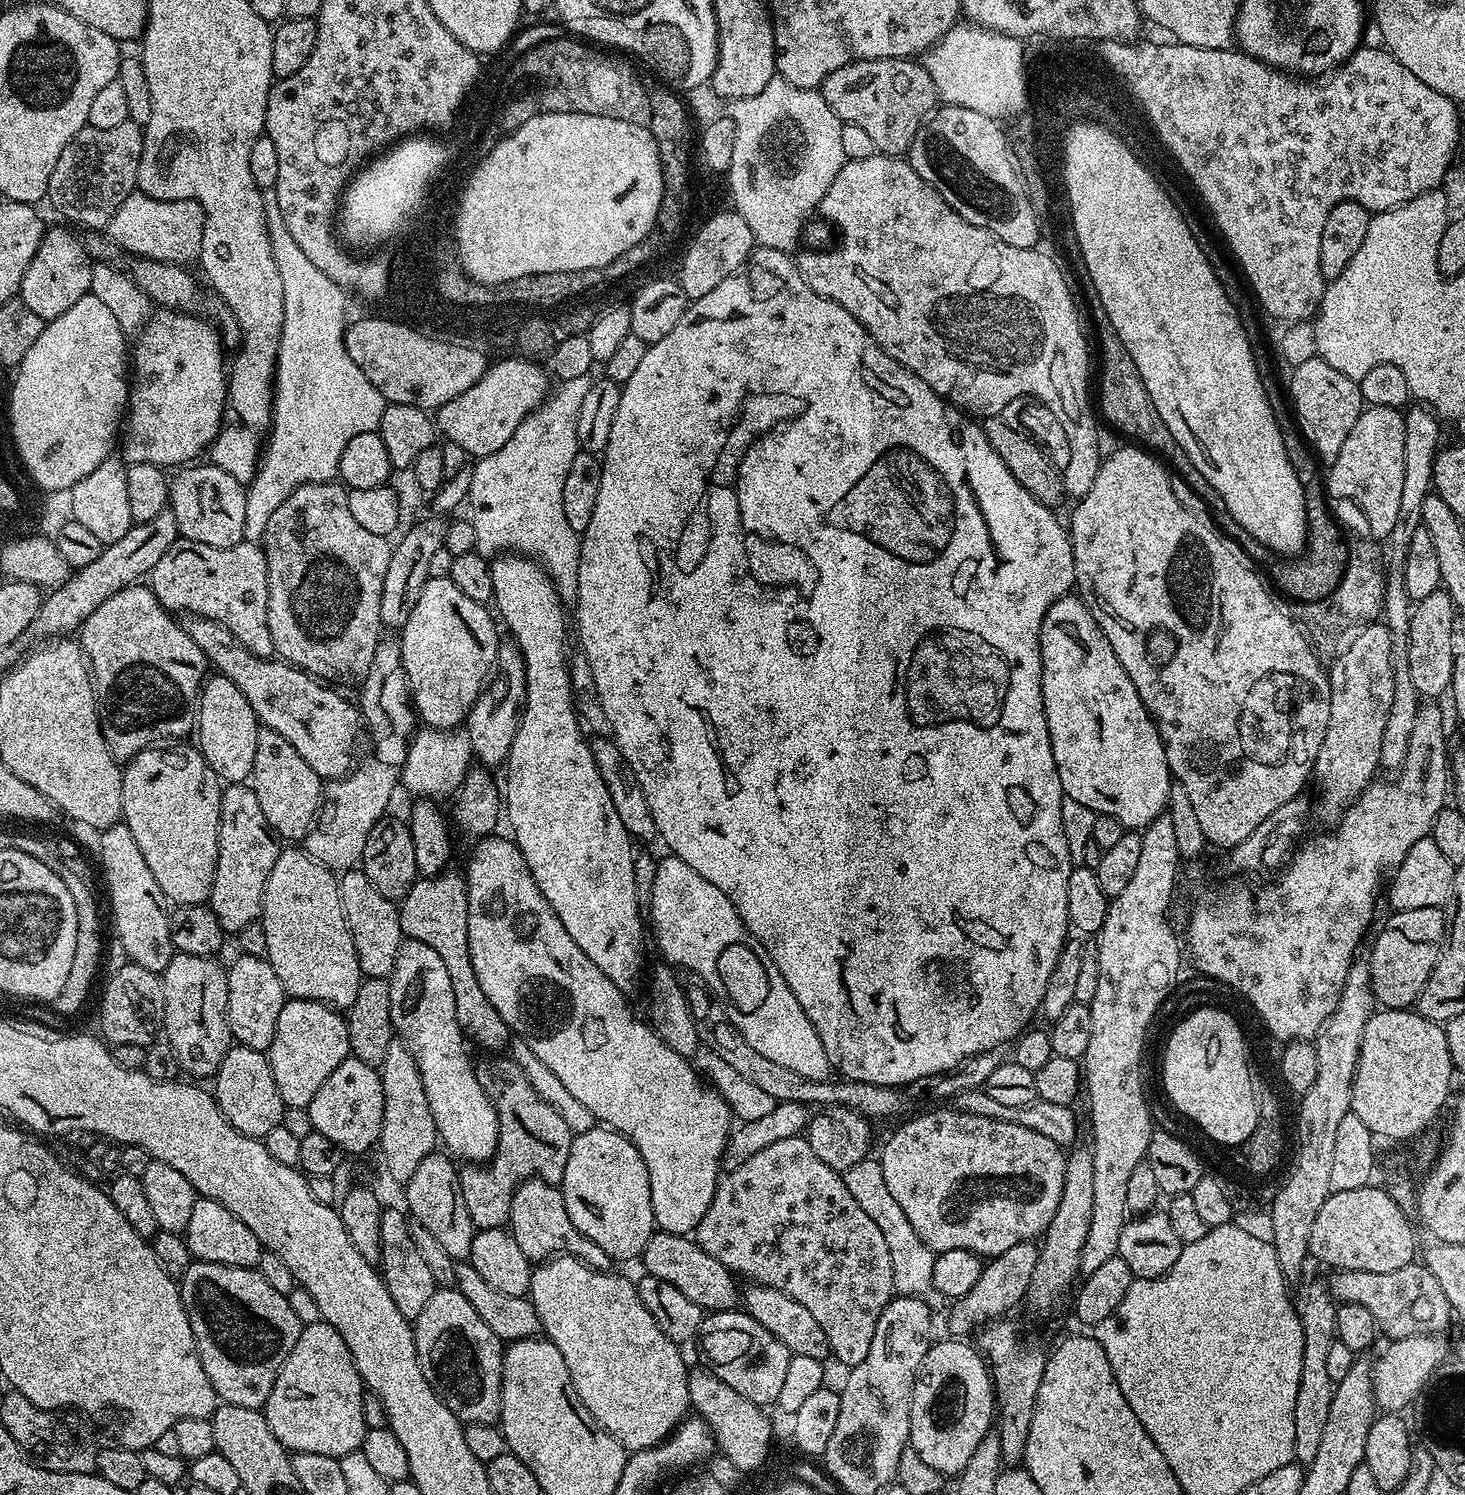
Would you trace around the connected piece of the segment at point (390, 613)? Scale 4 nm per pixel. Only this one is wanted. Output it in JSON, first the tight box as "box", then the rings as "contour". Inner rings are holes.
{"box":[380,514,449,630],"contour":[[[428,514],[425,520],[418,521],[400,541],[395,541],[390,554],[390,566],[386,569],[386,582],[382,582],[380,623],[385,629],[399,630],[406,626],[406,618],[410,618],[414,605],[418,603],[418,594],[422,594],[422,586],[426,586],[430,579],[436,555],[444,552],[448,525],[449,521],[445,517]]]}

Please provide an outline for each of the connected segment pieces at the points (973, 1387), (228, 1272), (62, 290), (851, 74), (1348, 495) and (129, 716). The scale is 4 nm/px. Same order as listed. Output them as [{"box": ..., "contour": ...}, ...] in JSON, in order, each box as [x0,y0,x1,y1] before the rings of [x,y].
[{"box":[910,1338,994,1478],"contour":[[[943,1338],[937,1339],[922,1358],[922,1366],[916,1375],[912,1387],[912,1401],[910,1402],[910,1447],[927,1462],[934,1466],[946,1478],[955,1478],[970,1462],[974,1450],[978,1450],[978,1442],[993,1427],[994,1424],[994,1389],[992,1373],[979,1351],[967,1339]]]},{"box":[178,1259,302,1409],"contour":[[[193,1259],[190,1267],[184,1271],[184,1275],[179,1277],[178,1287],[184,1309],[190,1318],[190,1330],[194,1334],[196,1343],[195,1354],[202,1362],[202,1370],[206,1370],[206,1378],[210,1378],[210,1386],[214,1386],[217,1397],[225,1404],[263,1409],[265,1402],[270,1398],[270,1390],[274,1390],[274,1382],[278,1378],[290,1350],[294,1350],[294,1342],[298,1342],[298,1334],[302,1327],[298,1314],[294,1314],[294,1310],[290,1310],[288,1297],[278,1294],[278,1290],[274,1290],[274,1286],[270,1286],[270,1282],[266,1282],[266,1278],[262,1278],[262,1274],[256,1268],[239,1268],[197,1259]]]},{"box":[18,227,94,322],"contour":[[[49,227],[45,231],[30,266],[26,266],[26,274],[22,274],[18,293],[22,303],[34,310],[34,314],[38,314],[45,322],[58,318],[58,314],[66,314],[66,310],[70,310],[78,298],[89,295],[92,291],[94,262],[84,248],[83,239],[79,235],[76,237],[71,227],[63,227]]]},{"box":[818,58,938,157],"contour":[[[912,58],[898,60],[859,60],[853,64],[842,66],[842,70],[834,70],[825,78],[818,89],[820,96],[826,100],[826,106],[838,114],[845,124],[862,126],[866,134],[874,141],[877,153],[885,156],[903,157],[907,153],[910,142],[920,125],[932,115],[938,104],[934,82],[927,73],[923,63]]]},{"box":[1327,404,1406,542],"contour":[[[1377,404],[1365,407],[1358,422],[1354,422],[1354,430],[1350,430],[1346,442],[1342,442],[1338,458],[1334,458],[1327,469],[1327,495],[1333,501],[1353,500],[1368,523],[1367,535],[1377,542],[1387,540],[1390,530],[1394,530],[1394,522],[1398,522],[1398,509],[1402,503],[1402,453],[1405,442],[1406,426],[1401,409]]]},{"box":[78,583,210,762],"contour":[[[147,583],[131,584],[106,598],[106,602],[102,602],[102,606],[98,606],[98,610],[94,610],[94,614],[90,614],[90,618],[80,625],[78,643],[90,665],[100,729],[117,762],[133,760],[147,748],[183,741],[180,739],[191,732],[193,735],[198,724],[200,689],[210,665],[202,650],[198,650],[194,638],[186,634],[183,623],[160,605]]]}]

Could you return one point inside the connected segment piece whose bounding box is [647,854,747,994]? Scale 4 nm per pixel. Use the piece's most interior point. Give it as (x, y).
(692, 921)

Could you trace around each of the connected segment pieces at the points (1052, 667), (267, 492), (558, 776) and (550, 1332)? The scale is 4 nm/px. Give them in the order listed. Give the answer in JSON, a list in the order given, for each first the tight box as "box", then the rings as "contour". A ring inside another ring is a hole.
[{"box":[1040,594,1174,830],"contour":[[[1065,594],[1046,610],[1040,623],[1040,661],[1042,662],[1042,698],[1046,710],[1046,722],[1050,730],[1050,746],[1054,750],[1054,766],[1058,766],[1058,778],[1062,782],[1064,795],[1074,798],[1074,802],[1082,802],[1082,806],[1090,806],[1090,810],[1094,810],[1097,816],[1118,818],[1118,822],[1122,822],[1126,830],[1143,830],[1150,822],[1154,822],[1154,818],[1165,815],[1174,777],[1166,762],[1164,743],[1142,698],[1138,698],[1138,690],[1134,690],[1134,682],[1130,682],[1130,674],[1126,674],[1122,662],[1118,662],[1118,654],[1114,654],[1110,642],[1106,642],[1106,634],[1102,634],[1098,622],[1094,622],[1094,614],[1090,614],[1090,610],[1079,595]]]},{"box":[244,202,384,542],"contour":[[[275,202],[266,203],[266,226],[270,234],[270,250],[274,250],[274,262],[278,265],[278,274],[282,277],[282,338],[278,346],[276,359],[276,383],[272,402],[272,426],[266,436],[262,448],[260,467],[256,469],[256,477],[247,485],[248,505],[246,506],[246,526],[244,540],[260,542],[264,539],[266,522],[270,522],[270,514],[286,502],[286,498],[298,486],[314,482],[335,481],[340,474],[342,450],[346,450],[346,442],[354,438],[354,434],[366,434],[377,431],[382,422],[384,395],[373,386],[370,378],[354,366],[350,354],[346,354],[344,345],[344,296],[345,289],[326,278],[306,253],[298,247],[298,242],[286,230],[286,222],[282,222],[282,214]]]},{"box":[491,554,646,994],"contour":[[[504,554],[504,555],[501,555],[501,556],[500,556],[500,557],[499,557],[499,558],[496,558],[496,559],[493,559],[493,560],[492,560],[492,561],[491,561],[491,565],[492,565],[492,577],[493,577],[493,578],[494,578],[494,608],[495,608],[495,611],[496,611],[496,612],[497,612],[497,613],[498,613],[498,616],[499,616],[499,612],[498,612],[498,611],[500,611],[500,616],[501,616],[501,617],[500,617],[500,616],[499,616],[499,619],[500,619],[500,620],[501,620],[501,621],[502,621],[502,624],[503,624],[503,620],[502,620],[502,619],[504,619],[504,624],[505,624],[505,626],[506,626],[506,627],[508,627],[508,628],[509,628],[509,630],[510,630],[510,631],[512,631],[512,636],[511,636],[511,639],[512,639],[512,640],[513,640],[513,641],[514,641],[514,642],[515,642],[515,644],[516,644],[516,645],[518,645],[518,647],[519,647],[519,648],[520,648],[520,653],[521,653],[521,654],[522,654],[522,658],[523,658],[523,659],[524,659],[524,665],[525,665],[525,666],[526,666],[526,698],[525,698],[525,699],[524,699],[524,710],[523,710],[523,712],[521,712],[521,713],[520,713],[520,725],[519,725],[519,726],[518,726],[518,734],[514,734],[514,742],[513,742],[513,743],[512,743],[512,745],[511,745],[511,746],[510,746],[510,754],[509,754],[509,755],[508,755],[508,762],[507,762],[507,765],[506,765],[506,771],[508,771],[508,788],[507,788],[507,784],[506,784],[506,820],[509,820],[509,822],[510,822],[510,823],[512,823],[512,832],[513,832],[513,833],[512,833],[512,832],[511,832],[511,835],[512,835],[512,836],[513,836],[513,837],[514,837],[514,839],[515,839],[515,841],[516,841],[516,844],[517,844],[517,845],[518,845],[518,846],[519,846],[519,848],[520,848],[520,849],[521,849],[521,850],[522,850],[522,858],[526,858],[526,866],[530,866],[530,874],[534,874],[534,882],[538,882],[538,890],[542,890],[542,894],[543,894],[543,895],[544,895],[544,897],[545,897],[545,898],[546,898],[546,902],[550,902],[550,906],[554,906],[554,914],[558,914],[558,918],[559,918],[559,919],[560,919],[560,921],[561,921],[561,922],[562,922],[562,926],[566,926],[566,930],[567,930],[567,931],[568,931],[568,933],[569,933],[569,934],[570,934],[570,938],[574,938],[574,942],[578,942],[578,950],[582,950],[582,954],[586,954],[586,958],[590,958],[590,962],[594,962],[594,966],[598,966],[598,970],[602,970],[602,974],[606,974],[606,978],[610,978],[610,982],[614,982],[614,986],[618,986],[618,987],[619,987],[619,988],[620,988],[620,991],[621,991],[621,992],[623,992],[623,993],[625,993],[625,994],[628,994],[628,993],[631,993],[631,991],[630,991],[630,990],[631,990],[631,988],[632,988],[632,987],[634,987],[634,986],[635,986],[635,984],[636,984],[636,979],[638,979],[638,978],[639,978],[639,976],[640,976],[640,967],[642,967],[642,966],[643,966],[643,964],[644,964],[644,936],[645,936],[645,940],[646,940],[646,924],[645,924],[645,921],[644,921],[644,924],[643,924],[643,922],[642,922],[642,921],[640,921],[640,919],[642,919],[642,913],[641,913],[641,911],[640,911],[640,908],[639,908],[639,906],[638,906],[638,899],[636,899],[636,898],[635,898],[635,888],[634,888],[634,862],[635,862],[635,860],[634,860],[634,849],[633,849],[633,850],[632,850],[632,847],[634,847],[634,841],[633,841],[633,839],[632,839],[632,837],[631,837],[631,836],[629,836],[629,835],[628,835],[628,831],[627,831],[627,830],[626,830],[626,826],[622,826],[622,821],[620,821],[620,819],[618,819],[618,813],[616,813],[616,811],[614,811],[614,802],[613,802],[613,801],[612,801],[612,799],[610,799],[610,790],[606,790],[606,782],[602,782],[602,774],[598,774],[598,766],[597,766],[597,765],[596,765],[596,763],[595,763],[595,762],[594,762],[594,754],[593,754],[593,753],[592,753],[592,746],[591,746],[591,743],[590,743],[590,740],[589,740],[589,737],[588,737],[588,736],[587,736],[587,735],[586,735],[586,732],[585,732],[585,729],[584,729],[584,728],[583,728],[583,727],[582,727],[582,724],[581,724],[581,721],[580,721],[580,720],[579,720],[579,719],[578,719],[578,717],[577,717],[577,714],[576,714],[576,703],[574,703],[574,701],[572,701],[572,683],[571,683],[571,682],[570,682],[570,670],[569,670],[569,669],[568,669],[568,666],[569,666],[569,663],[570,663],[570,651],[569,651],[569,652],[568,652],[568,632],[567,632],[567,628],[570,628],[570,620],[569,620],[569,617],[568,617],[568,620],[567,620],[567,618],[566,618],[566,617],[564,617],[564,608],[566,608],[566,604],[565,604],[565,601],[563,601],[563,600],[561,600],[561,599],[560,599],[560,595],[558,595],[558,594],[557,594],[557,593],[556,593],[556,588],[555,588],[555,586],[553,586],[553,584],[552,584],[552,579],[550,579],[550,577],[548,577],[548,574],[547,574],[547,572],[545,572],[545,571],[544,571],[544,569],[543,569],[543,568],[541,568],[541,567],[540,567],[540,565],[539,565],[539,564],[537,564],[537,563],[536,563],[536,561],[535,561],[535,560],[529,560],[529,559],[527,559],[527,558],[525,558],[525,557],[523,557],[523,556],[521,556],[521,555],[519,555],[519,554]]]},{"box":[528,1254,690,1453],"contour":[[[556,1254],[533,1267],[532,1281],[528,1291],[534,1310],[540,1319],[543,1335],[550,1342],[554,1342],[554,1346],[558,1346],[558,1350],[562,1350],[562,1358],[566,1358],[566,1370],[570,1370],[570,1378],[574,1382],[574,1390],[578,1390],[578,1398],[582,1398],[586,1410],[590,1410],[592,1417],[600,1423],[600,1427],[605,1428],[614,1439],[620,1441],[629,1453],[641,1452],[647,1448],[657,1448],[662,1441],[668,1439],[679,1428],[681,1422],[686,1419],[690,1412],[688,1402],[688,1373],[690,1368],[689,1365],[684,1365],[684,1356],[680,1353],[683,1352],[681,1345],[674,1343],[670,1338],[666,1338],[666,1334],[662,1334],[658,1322],[654,1322],[654,1314],[650,1314],[650,1310],[646,1310],[646,1306],[642,1304],[642,1298],[631,1279],[628,1281],[626,1277],[619,1276],[616,1270],[591,1268],[589,1264],[582,1263],[574,1256]]]}]

